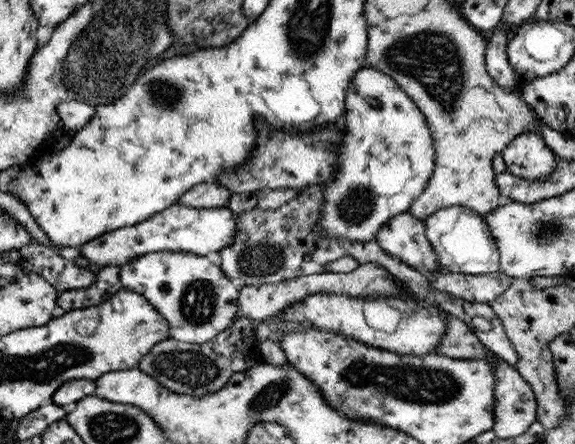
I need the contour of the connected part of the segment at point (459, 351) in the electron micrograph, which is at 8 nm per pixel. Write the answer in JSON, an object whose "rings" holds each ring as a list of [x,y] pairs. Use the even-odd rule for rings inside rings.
{"rings":[[[446,316],[444,333],[436,346],[439,355],[455,359],[479,359],[484,350],[471,328],[458,318]]]}

